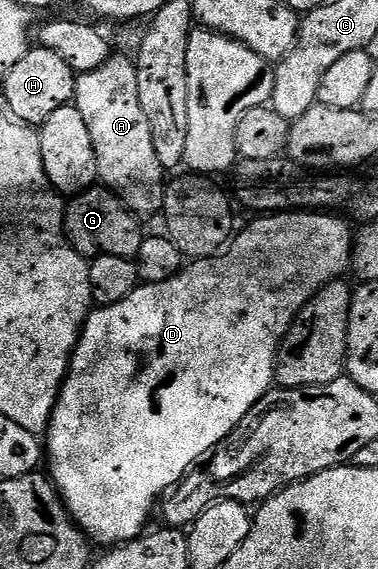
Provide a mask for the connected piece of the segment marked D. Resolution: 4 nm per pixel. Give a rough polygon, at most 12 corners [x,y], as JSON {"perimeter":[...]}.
{"perimeter":[[331,216],[91,310],[49,478],[109,549],[275,382]]}

